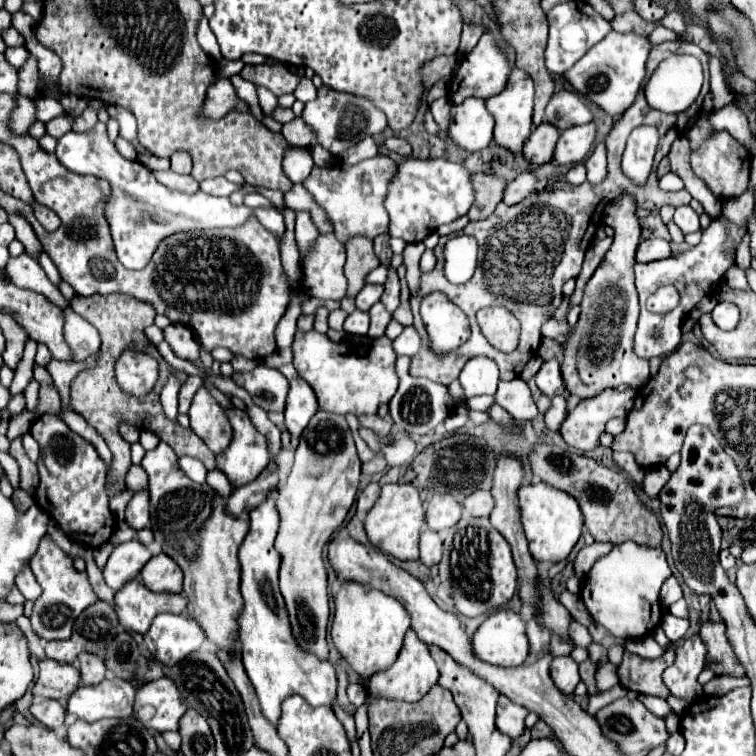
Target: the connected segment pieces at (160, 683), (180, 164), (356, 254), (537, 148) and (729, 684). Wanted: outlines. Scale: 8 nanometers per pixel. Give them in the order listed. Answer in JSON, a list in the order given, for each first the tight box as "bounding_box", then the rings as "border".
[{"bounding_box":[134,678,186,732],"border":[[[170,678],[146,682],[142,688],[138,688],[136,702],[134,702],[136,718],[138,718],[138,710],[142,706],[154,708],[154,716],[148,722],[144,722],[144,726],[148,730],[156,730],[156,732],[178,730],[178,720],[186,712],[186,702]]]},{"bounding_box":[170,150,192,174],"border":[[[176,150],[176,154],[170,156],[170,162],[172,162],[172,170],[178,174],[190,174],[192,170],[192,158],[184,150]]]},{"bounding_box":[344,238,380,296],"border":[[[352,238],[346,244],[346,254],[348,254],[344,266],[344,274],[348,278],[346,296],[356,296],[366,284],[366,276],[380,264],[380,260],[372,250],[372,240],[366,238]]]},{"bounding_box":[524,122,560,166],"border":[[[548,122],[536,126],[532,136],[528,136],[528,140],[524,140],[524,158],[534,166],[550,162],[558,136],[560,136],[558,128],[554,128]]]},{"bounding_box":[704,676,748,696],"border":[[[716,676],[712,678],[706,686],[704,686],[704,692],[706,696],[724,696],[726,692],[734,690],[734,688],[740,688],[740,686],[748,686],[748,678],[742,676],[742,678],[734,678],[734,676]]]}]

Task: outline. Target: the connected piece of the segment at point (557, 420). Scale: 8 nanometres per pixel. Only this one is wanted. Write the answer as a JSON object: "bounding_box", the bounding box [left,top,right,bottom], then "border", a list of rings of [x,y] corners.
{"bounding_box":[546,394,568,432],"border":[[[556,394],[552,398],[552,408],[546,412],[546,428],[556,432],[560,428],[562,420],[566,418],[566,414],[568,414],[567,400],[562,394]]]}

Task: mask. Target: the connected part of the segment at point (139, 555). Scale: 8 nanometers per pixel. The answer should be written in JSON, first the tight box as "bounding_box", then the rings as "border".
{"bounding_box":[104,540,152,590],"border":[[[130,540],[114,548],[114,552],[108,558],[108,564],[104,566],[104,580],[112,590],[120,590],[128,580],[136,578],[142,570],[142,566],[152,558],[150,550],[138,542]]]}

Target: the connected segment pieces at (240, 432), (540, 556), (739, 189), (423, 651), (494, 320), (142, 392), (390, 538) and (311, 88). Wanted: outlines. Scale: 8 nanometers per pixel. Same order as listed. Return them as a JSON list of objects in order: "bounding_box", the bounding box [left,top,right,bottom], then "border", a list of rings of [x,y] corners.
[{"bounding_box":[216,408,268,488],"border":[[[228,408],[224,412],[232,424],[234,436],[232,444],[224,452],[216,454],[216,466],[230,478],[232,486],[238,488],[256,480],[268,466],[268,446],[266,438],[254,428],[244,410]]]},{"bounding_box":[518,482,582,562],"border":[[[534,482],[528,486],[522,486],[518,492],[518,504],[520,504],[520,520],[530,544],[530,554],[536,562],[560,562],[566,560],[566,556],[576,546],[580,534],[582,534],[582,512],[576,504],[576,500],[560,492],[556,488],[550,488],[548,484]]]},{"bounding_box":[692,131,750,196],"border":[[[726,131],[714,132],[696,152],[692,152],[692,170],[716,196],[740,196],[748,190],[750,152]]]},{"bounding_box":[366,630,438,704],"border":[[[408,630],[406,638],[404,638],[404,646],[398,654],[398,660],[388,670],[382,670],[382,672],[376,672],[374,676],[370,676],[368,686],[366,686],[366,704],[368,704],[368,700],[372,700],[376,696],[384,696],[388,700],[418,702],[436,682],[438,682],[438,668],[436,668],[434,658],[430,656],[428,646],[418,640],[414,630]]]},{"bounding_box":[478,308,520,352],"border":[[[484,308],[478,312],[478,324],[492,346],[512,352],[518,346],[520,322],[506,308]]]},{"bounding_box":[116,350,158,396],"border":[[[124,350],[116,362],[116,382],[132,396],[146,396],[158,380],[158,360],[150,354]]]},{"bounding_box":[364,484,424,560],"border":[[[386,484],[382,486],[380,498],[370,508],[364,520],[364,530],[370,544],[386,554],[392,554],[398,560],[416,560],[418,558],[418,538],[424,526],[424,504],[420,494],[410,484]]]},{"bounding_box":[290,66,316,102],"border":[[[292,66],[290,70],[292,70],[294,74],[298,74],[298,76],[300,76],[298,90],[294,92],[296,100],[300,100],[300,102],[310,102],[310,100],[314,100],[314,98],[316,98],[316,86],[312,84],[312,80],[310,80],[310,78],[306,78],[306,74],[304,74],[304,68]]]}]

